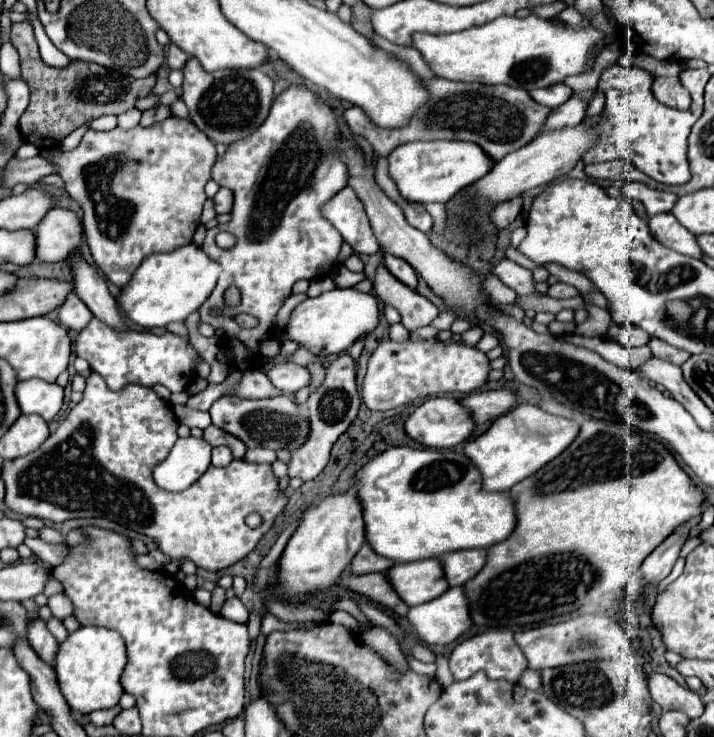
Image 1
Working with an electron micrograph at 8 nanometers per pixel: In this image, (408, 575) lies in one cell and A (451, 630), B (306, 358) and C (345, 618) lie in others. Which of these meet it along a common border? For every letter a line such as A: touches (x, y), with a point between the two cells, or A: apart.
A: touches (430, 600)
B: apart
C: apart

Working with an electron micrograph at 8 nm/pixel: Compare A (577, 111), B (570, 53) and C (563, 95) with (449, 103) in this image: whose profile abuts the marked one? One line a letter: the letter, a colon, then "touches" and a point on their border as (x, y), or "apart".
A: touches (544, 121)
B: touches (483, 83)
C: touches (538, 102)

